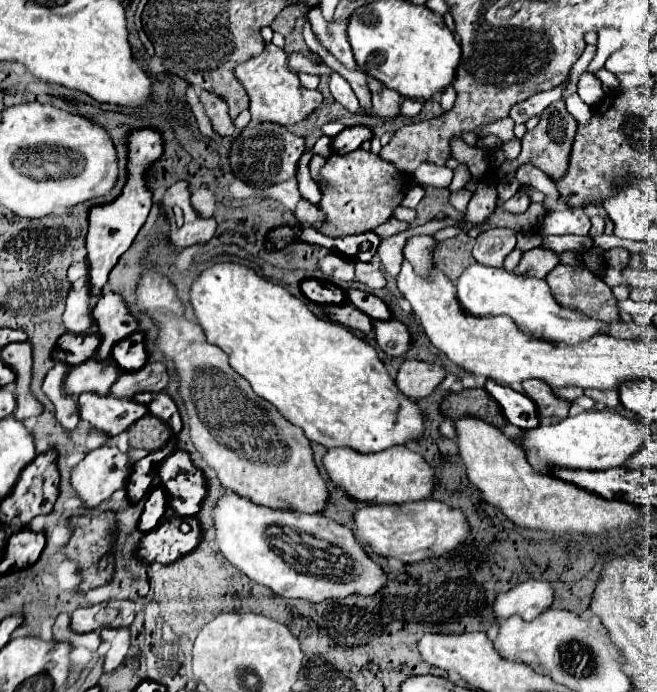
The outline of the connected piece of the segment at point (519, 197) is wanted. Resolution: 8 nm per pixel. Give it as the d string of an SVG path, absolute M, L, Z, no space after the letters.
M517 192L511 200L503 202L501 208L505 212L511 212L511 214L523 214L529 208L529 196L525 192Z

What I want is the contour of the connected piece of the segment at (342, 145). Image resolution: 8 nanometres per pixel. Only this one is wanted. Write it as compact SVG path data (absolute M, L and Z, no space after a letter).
M349 126L339 136L333 138L333 152L347 154L351 150L357 150L365 140L373 138L373 130L367 126Z

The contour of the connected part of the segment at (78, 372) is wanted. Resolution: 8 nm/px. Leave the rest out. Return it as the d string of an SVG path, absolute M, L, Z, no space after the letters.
M107 358L105 362L87 360L67 372L63 380L63 392L67 396L79 396L83 392L95 392L105 396L117 376L119 368L115 366L115 362L111 362L111 358Z

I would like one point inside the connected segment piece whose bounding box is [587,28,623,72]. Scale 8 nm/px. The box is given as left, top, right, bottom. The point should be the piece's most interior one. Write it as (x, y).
(610, 38)

